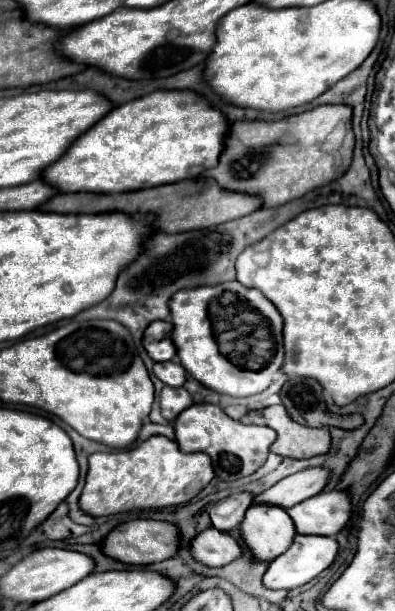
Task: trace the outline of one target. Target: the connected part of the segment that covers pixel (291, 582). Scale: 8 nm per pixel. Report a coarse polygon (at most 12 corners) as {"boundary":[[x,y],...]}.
{"boundary":[[295,535],[263,575],[269,589],[293,589],[325,571],[339,543]]}

